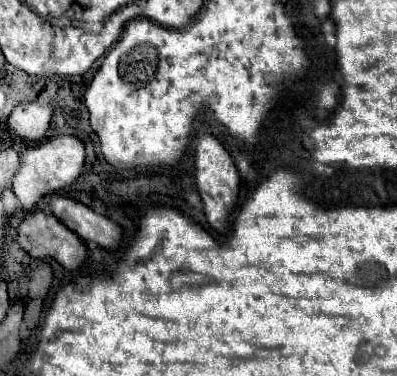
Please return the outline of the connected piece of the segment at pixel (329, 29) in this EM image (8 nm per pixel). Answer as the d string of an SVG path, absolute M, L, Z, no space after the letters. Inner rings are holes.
M328 16L323 22L321 26L322 33L324 33L324 37L328 42L328 45L333 47L336 43L335 38L335 27L332 18Z

